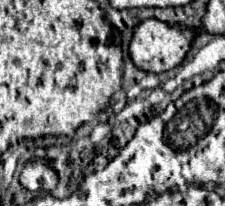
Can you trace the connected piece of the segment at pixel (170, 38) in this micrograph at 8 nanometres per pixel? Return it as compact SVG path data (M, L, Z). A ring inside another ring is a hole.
M148 18L148 20L142 20L138 26L134 26L134 36L132 36L128 52L130 52L130 58L132 58L136 68L160 74L160 72L166 72L166 70L178 66L186 58L186 54L188 54L192 42L196 38L196 34L198 34L198 30L180 28L180 26L170 28L162 20Z

